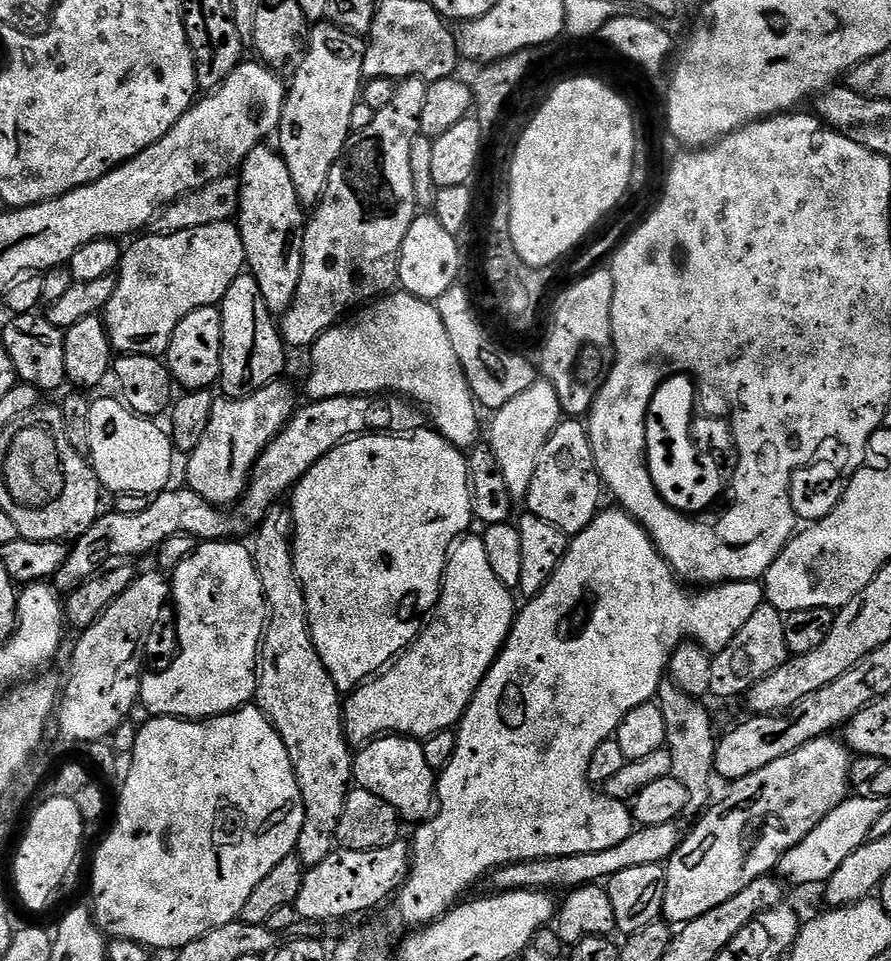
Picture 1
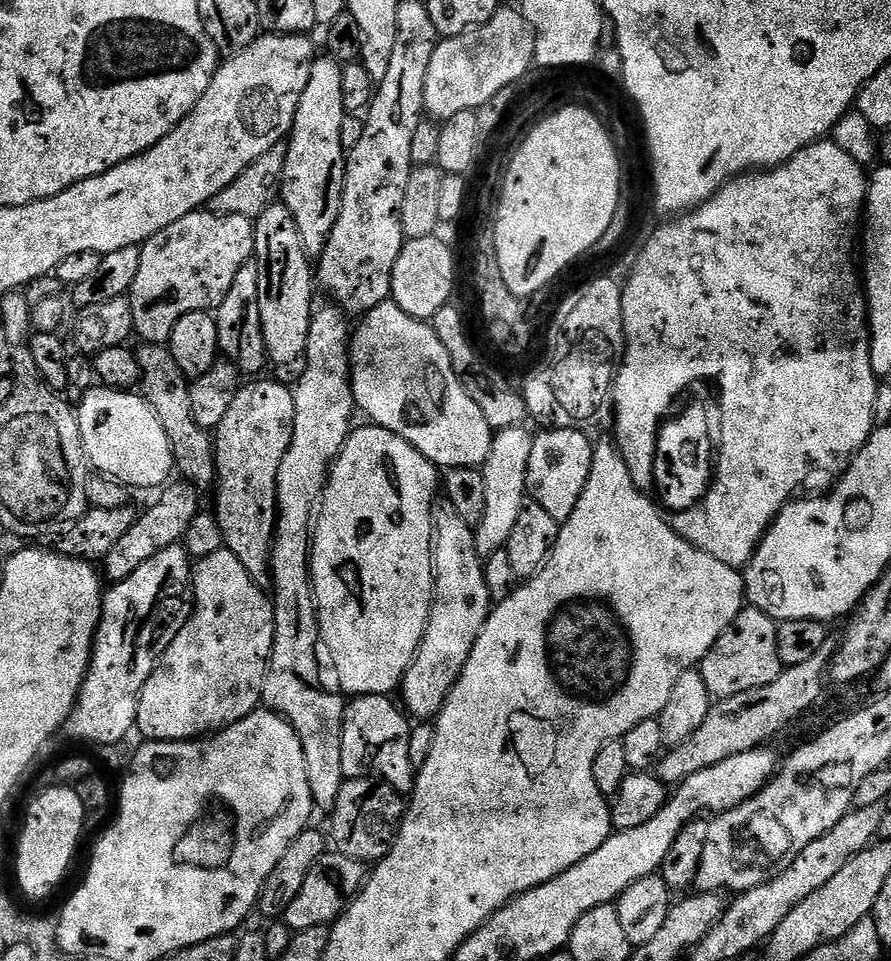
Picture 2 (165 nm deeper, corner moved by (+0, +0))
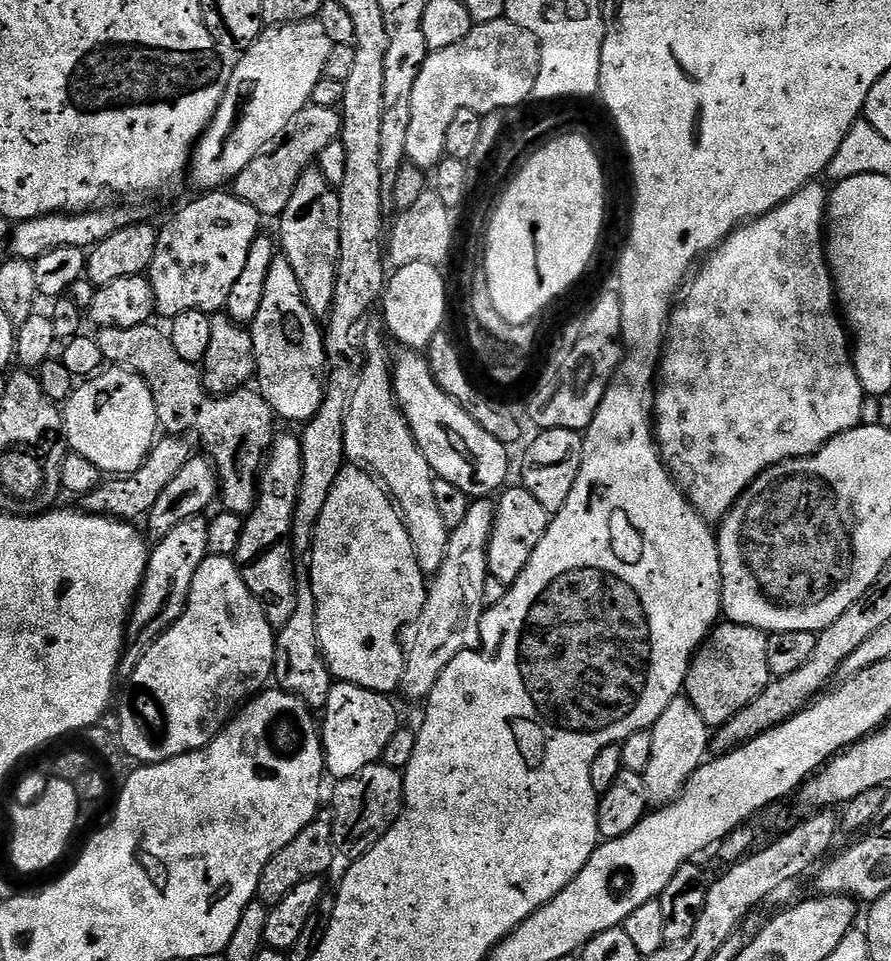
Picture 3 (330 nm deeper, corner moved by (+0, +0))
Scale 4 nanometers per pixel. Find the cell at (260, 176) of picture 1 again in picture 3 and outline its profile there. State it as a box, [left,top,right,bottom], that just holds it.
[250,254,328,426]

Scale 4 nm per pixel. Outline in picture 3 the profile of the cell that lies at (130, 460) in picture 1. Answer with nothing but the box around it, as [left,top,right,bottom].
[62,366,158,474]

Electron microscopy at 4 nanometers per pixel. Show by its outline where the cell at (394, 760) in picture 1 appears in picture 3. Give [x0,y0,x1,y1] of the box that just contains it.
[322,683,402,782]

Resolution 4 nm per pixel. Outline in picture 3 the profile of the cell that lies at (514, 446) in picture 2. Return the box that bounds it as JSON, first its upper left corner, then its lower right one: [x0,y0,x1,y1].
[400,498,496,701]

